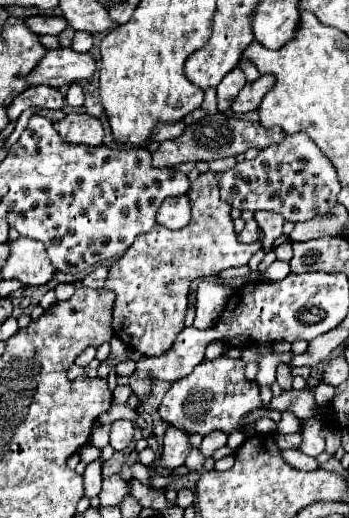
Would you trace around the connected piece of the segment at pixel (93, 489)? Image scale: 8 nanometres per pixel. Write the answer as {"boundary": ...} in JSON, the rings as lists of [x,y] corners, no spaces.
{"boundary":[[[96,460],[92,464],[86,466],[84,470],[84,496],[86,498],[94,498],[98,496],[100,492],[100,484],[102,484],[102,476],[100,476],[100,470],[102,470],[102,460]]]}

